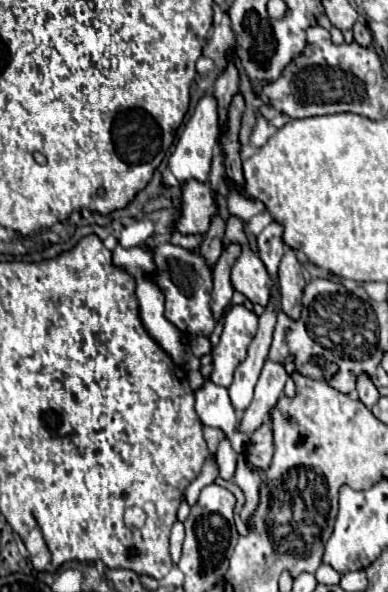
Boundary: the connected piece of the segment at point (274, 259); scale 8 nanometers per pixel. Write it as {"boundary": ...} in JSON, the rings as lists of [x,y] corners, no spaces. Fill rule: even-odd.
{"boundary":[[[271,223],[267,225],[261,235],[257,237],[257,247],[259,247],[259,257],[261,261],[265,263],[269,275],[273,281],[277,281],[277,271],[279,271],[279,263],[281,263],[281,257],[285,253],[283,249],[283,241],[281,241],[281,225],[279,223]]]}

